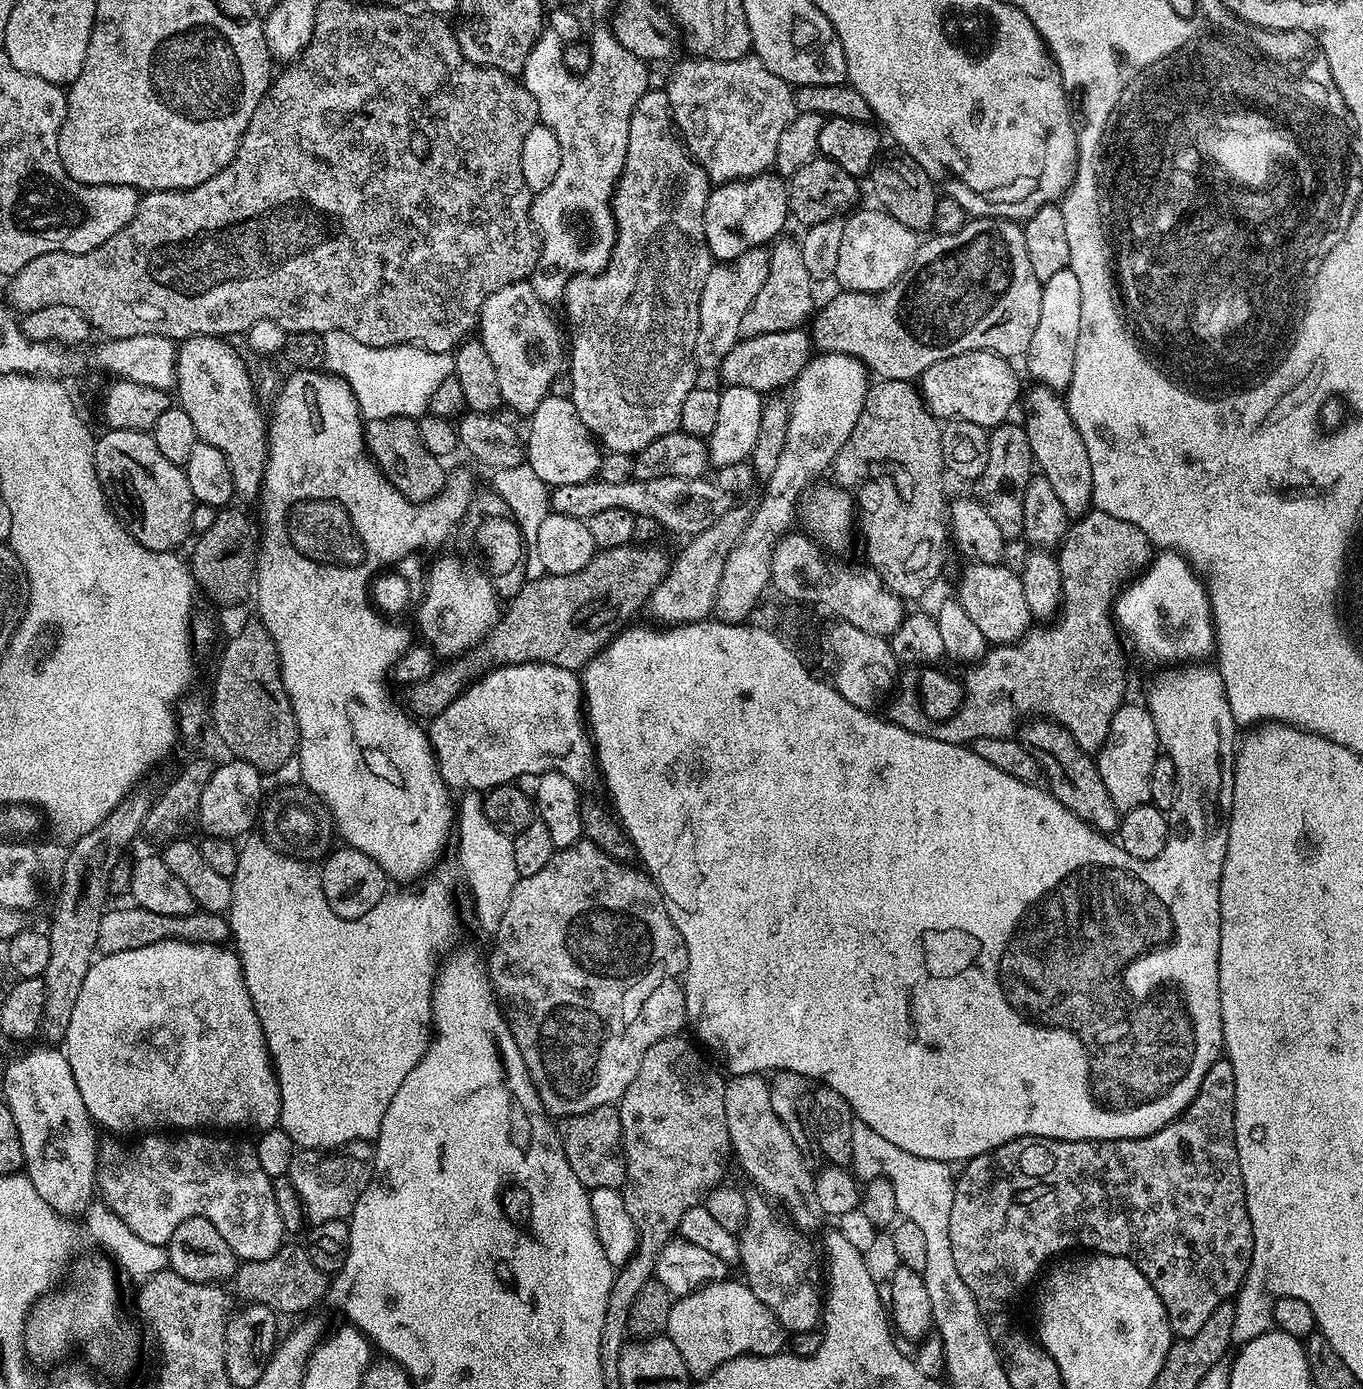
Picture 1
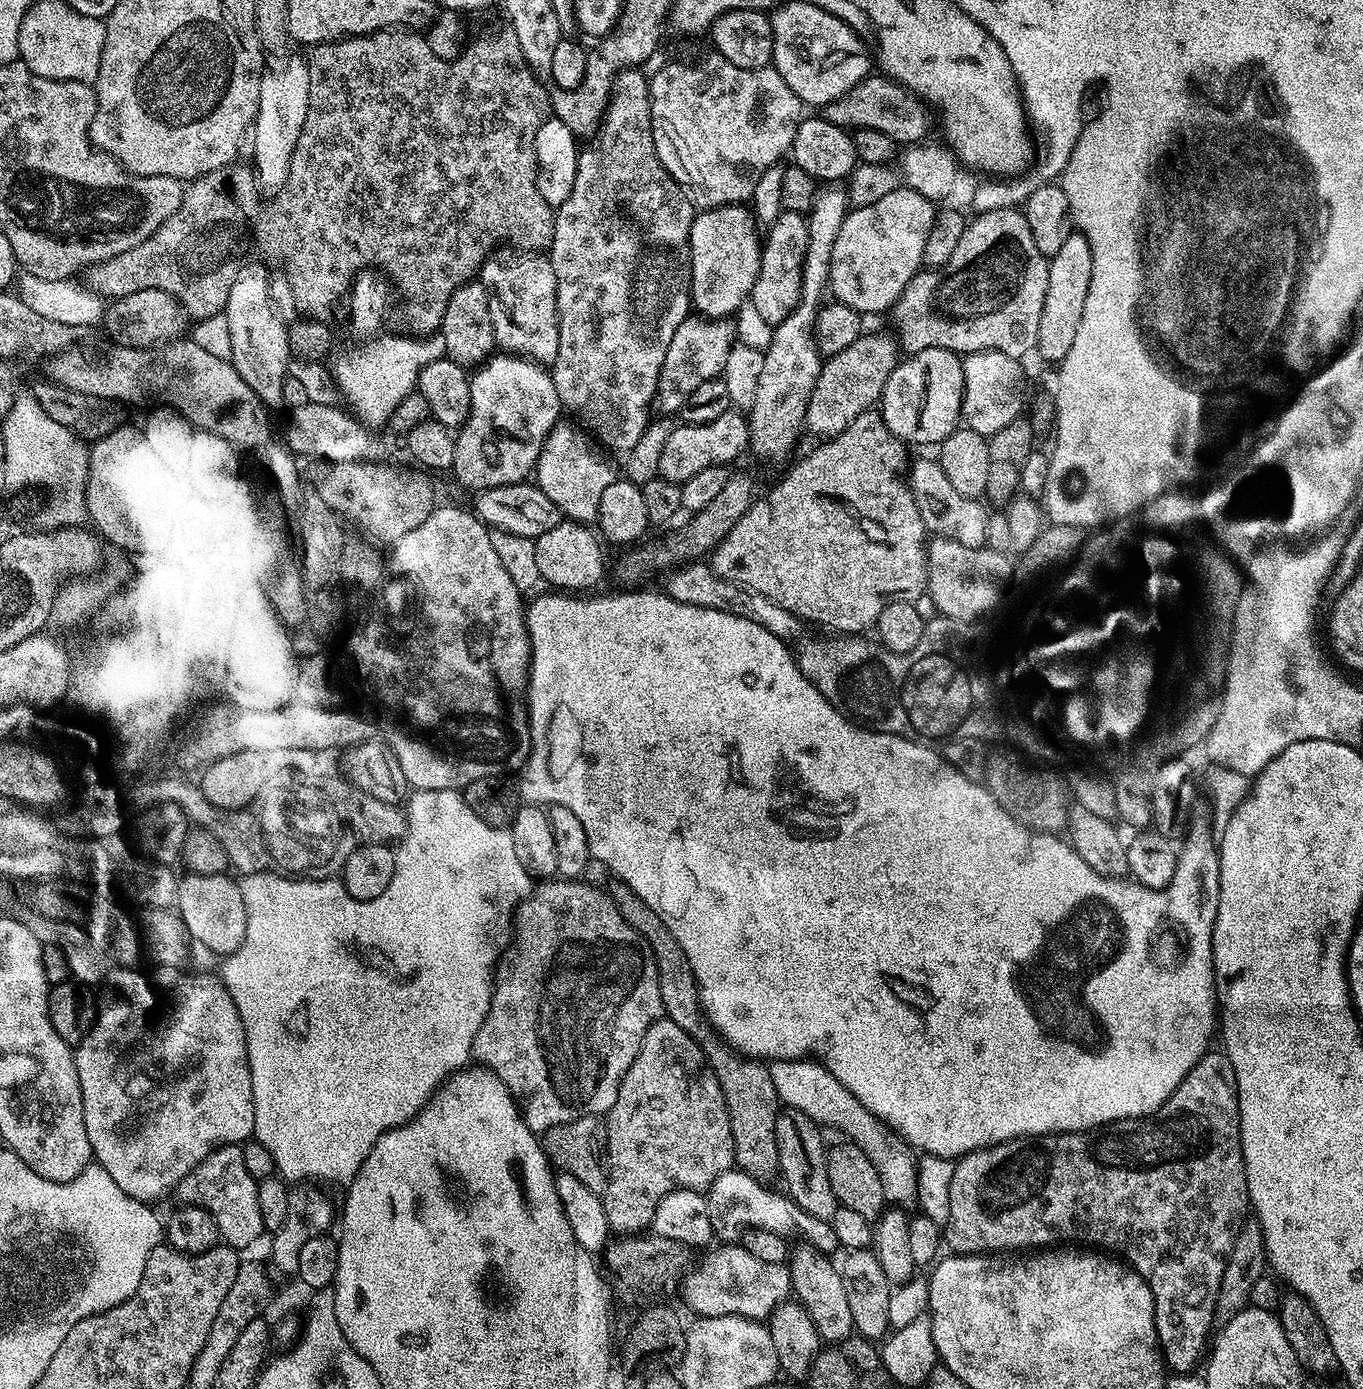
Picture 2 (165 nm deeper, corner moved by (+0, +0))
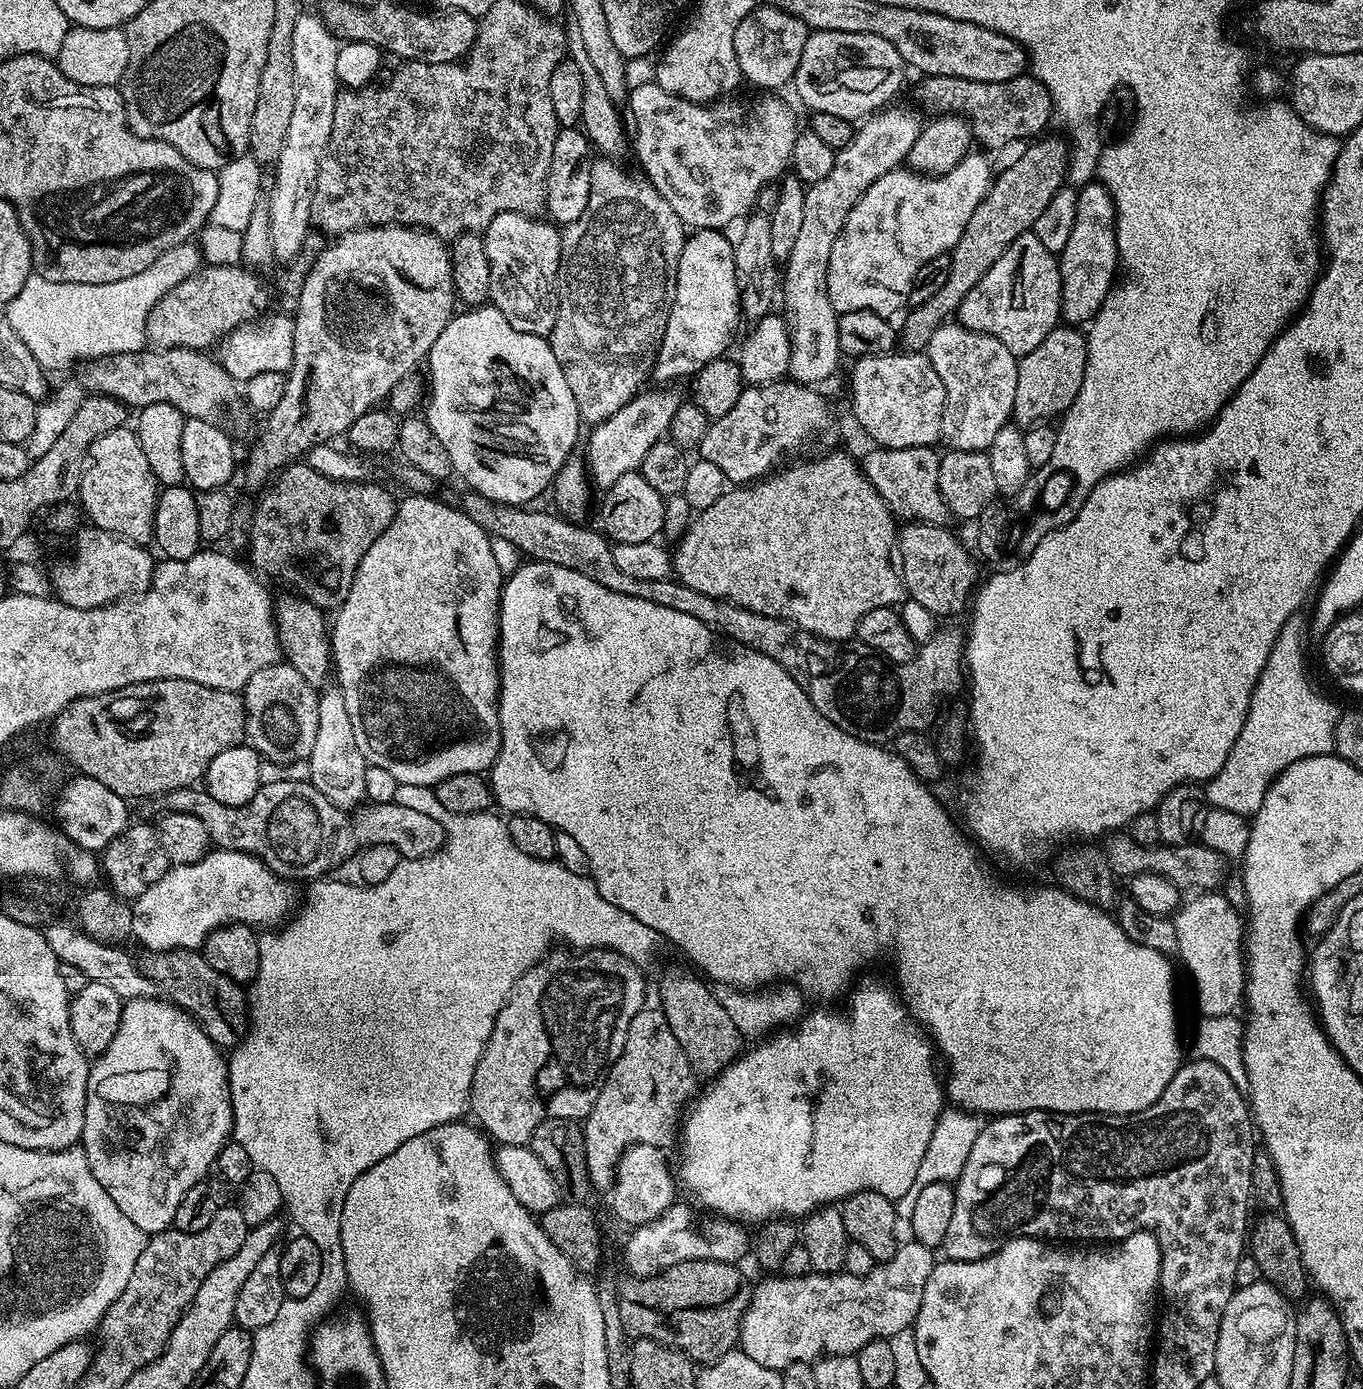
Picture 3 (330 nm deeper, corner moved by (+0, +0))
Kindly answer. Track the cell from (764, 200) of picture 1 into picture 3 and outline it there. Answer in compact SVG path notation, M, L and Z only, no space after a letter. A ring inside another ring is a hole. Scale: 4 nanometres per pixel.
M698 228L685 239L682 258L678 258L670 318L650 368L651 379L676 382L672 380L695 377L706 362L721 359L732 339L733 344L737 339L736 327L742 324L740 291L734 270L734 244L724 235L718 228Z

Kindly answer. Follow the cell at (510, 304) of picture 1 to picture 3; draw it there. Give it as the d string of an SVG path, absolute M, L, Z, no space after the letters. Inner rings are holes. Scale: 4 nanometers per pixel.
M517 212L498 214L482 233L486 258L490 258L488 299L491 307L502 310L506 322L510 322L514 330L551 337L558 303L560 234L561 229L555 223Z

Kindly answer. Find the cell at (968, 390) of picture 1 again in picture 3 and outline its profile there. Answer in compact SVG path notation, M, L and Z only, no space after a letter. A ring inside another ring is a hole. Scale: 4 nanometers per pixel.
M908 352L904 356L862 356L855 361L848 388L852 391L852 412L860 423L860 428L873 441L873 445L882 448L926 448L935 445L941 439L940 427L944 413L944 387L938 378L938 372L929 362L927 355Z

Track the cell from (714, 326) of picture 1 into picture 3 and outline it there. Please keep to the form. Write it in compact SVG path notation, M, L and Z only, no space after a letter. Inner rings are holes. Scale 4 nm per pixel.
M668 386L665 392L641 391L633 396L618 414L610 414L606 422L595 425L588 436L588 456L591 471L605 476L605 481L611 482L621 472L635 472L640 468L644 457L655 443L663 441L668 436L668 427L682 402L682 396L675 392L675 387Z

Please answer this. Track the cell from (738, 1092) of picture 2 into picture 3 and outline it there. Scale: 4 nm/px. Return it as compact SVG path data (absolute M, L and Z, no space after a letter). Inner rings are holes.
M678 968L668 971L660 982L660 1009L691 1062L692 1071L700 1078L714 1078L741 1055L744 1037L730 1019L729 1012L721 1006L719 997L710 992L710 986L701 977L698 978Z

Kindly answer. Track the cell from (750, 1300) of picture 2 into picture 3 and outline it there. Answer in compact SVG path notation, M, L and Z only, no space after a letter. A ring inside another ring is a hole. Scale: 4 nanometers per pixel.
M909 1239L908 1244L901 1243L896 1249L894 1258L877 1263L874 1270L870 1270L870 1274L865 1276L855 1276L849 1272L839 1270L824 1275L821 1272L811 1271L807 1276L786 1276L783 1274L772 1274L759 1285L758 1283L752 1290L752 1301L750 1306L744 1312L744 1316L740 1320L740 1338L738 1341L739 1351L745 1352L750 1358L754 1358L754 1362L759 1362L760 1365L767 1368L774 1368L782 1370L791 1364L812 1364L820 1359L821 1356L851 1356L859 1352L862 1346L866 1346L866 1342L871 1340L888 1340L889 1337L898 1334L899 1331L906 1331L911 1329L912 1325L916 1322L916 1315L922 1306L922 1290L926 1290L926 1278L930 1278L932 1273L932 1265L934 1263L933 1249L922 1246L917 1240Z

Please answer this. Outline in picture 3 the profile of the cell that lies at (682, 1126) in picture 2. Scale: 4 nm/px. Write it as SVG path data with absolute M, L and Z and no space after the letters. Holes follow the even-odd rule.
M646 1006L638 1014L634 1014L634 1018L630 1018L630 1030L626 1030L626 1042L622 1054L618 1054L618 1058L609 1066L603 1077L598 1098L590 1114L582 1121L589 1185L593 1189L611 1188L616 1177L616 1163L630 1146L635 1144L664 1146L664 1143L671 1138L672 1131L675 1128L677 1131L686 1105L697 1095L696 1083L698 1077L692 1071L691 1062L687 1060L682 1046L674 1038L674 1033L670 1030L670 1025L666 1022L661 1009Z

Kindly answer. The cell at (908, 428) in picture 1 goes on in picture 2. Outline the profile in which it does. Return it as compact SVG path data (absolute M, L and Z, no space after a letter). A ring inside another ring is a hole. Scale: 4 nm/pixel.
M869 410L858 414L842 434L825 439L809 456L804 456L764 497L753 499L751 506L734 522L731 530L720 539L710 552L710 567L716 575L726 578L735 584L741 584L752 592L770 598L778 606L790 610L801 621L821 624L824 628L832 628L836 634L864 634L875 625L878 614L890 606L890 602L903 600L916 601L926 592L928 587L928 549L926 547L926 529L922 522L922 514L918 514L918 506L914 502L914 494L908 486L907 479L902 475L909 463L909 449L903 440L899 440L886 426L879 411Z

